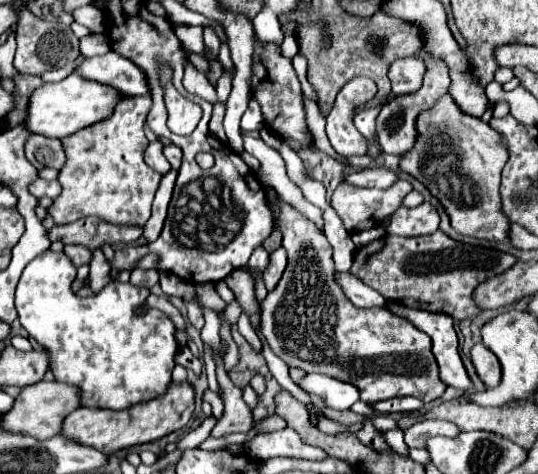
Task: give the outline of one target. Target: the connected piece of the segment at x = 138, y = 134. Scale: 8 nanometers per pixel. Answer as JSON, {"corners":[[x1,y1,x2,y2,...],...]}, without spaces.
{"corners":[[124,98,112,118,62,140,68,156,58,176,62,194,48,208,56,224,70,224,74,218,86,216,98,216,114,224,146,224,160,182,160,174,144,162,144,150,148,148,144,122,150,106,150,98]]}

